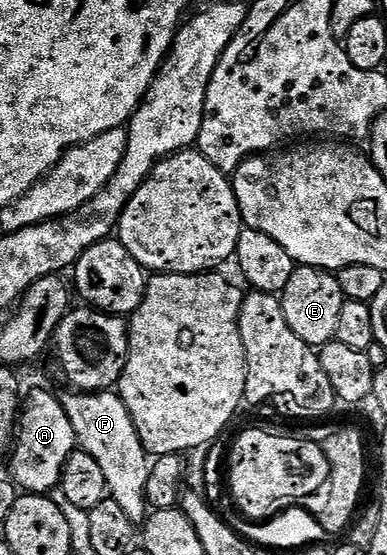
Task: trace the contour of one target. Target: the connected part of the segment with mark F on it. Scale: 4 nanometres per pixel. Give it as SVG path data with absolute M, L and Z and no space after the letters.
M68 391L68 394L63 394L62 400L76 432L79 448L89 453L98 463L98 467L102 467L102 475L106 475L108 497L117 501L132 522L143 522L150 512L146 495L150 454L140 442L138 431L130 419L130 411L126 411L122 399L112 391Z

